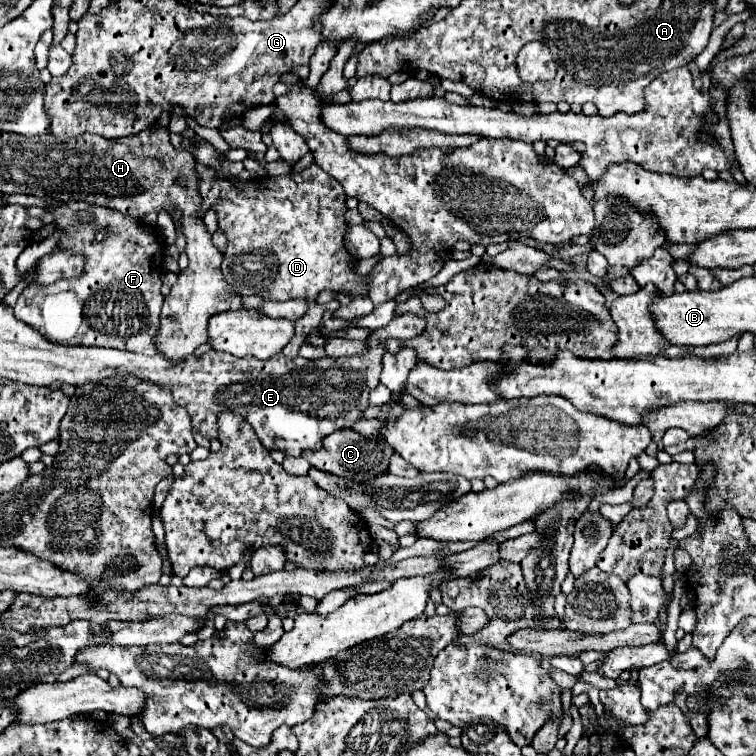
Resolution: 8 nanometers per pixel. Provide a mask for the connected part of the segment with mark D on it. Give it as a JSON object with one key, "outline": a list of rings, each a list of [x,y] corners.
{"outline":[[[196,164],[196,172],[198,172],[198,178],[200,178],[200,194],[202,194],[202,216],[206,214],[206,210],[210,206],[216,208],[218,212],[218,226],[220,230],[226,234],[228,238],[228,248],[224,252],[224,262],[222,262],[222,272],[226,276],[226,282],[232,282],[232,286],[242,294],[242,296],[262,296],[264,300],[272,300],[272,302],[286,302],[286,300],[308,300],[308,302],[314,302],[318,298],[318,294],[322,290],[334,290],[334,292],[340,292],[340,294],[346,294],[350,298],[354,296],[368,296],[366,294],[366,286],[370,284],[370,274],[362,276],[356,272],[356,260],[350,258],[350,252],[344,247],[344,236],[348,229],[348,225],[345,221],[344,212],[346,212],[346,206],[344,206],[344,200],[346,200],[346,194],[342,190],[342,186],[330,178],[318,164],[312,164],[310,168],[302,170],[300,174],[290,174],[290,176],[270,176],[270,178],[254,178],[254,180],[248,180],[248,182],[240,182],[238,178],[234,176],[224,176],[224,174],[218,174],[214,172],[212,168],[206,168],[202,164]]]}

